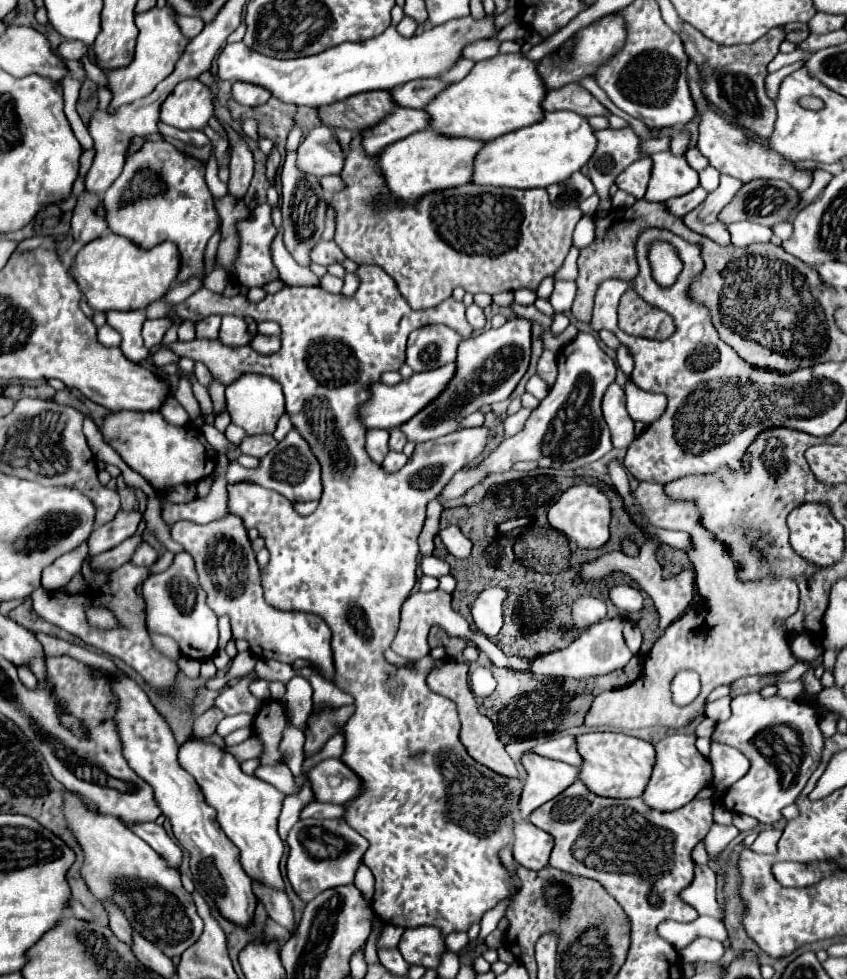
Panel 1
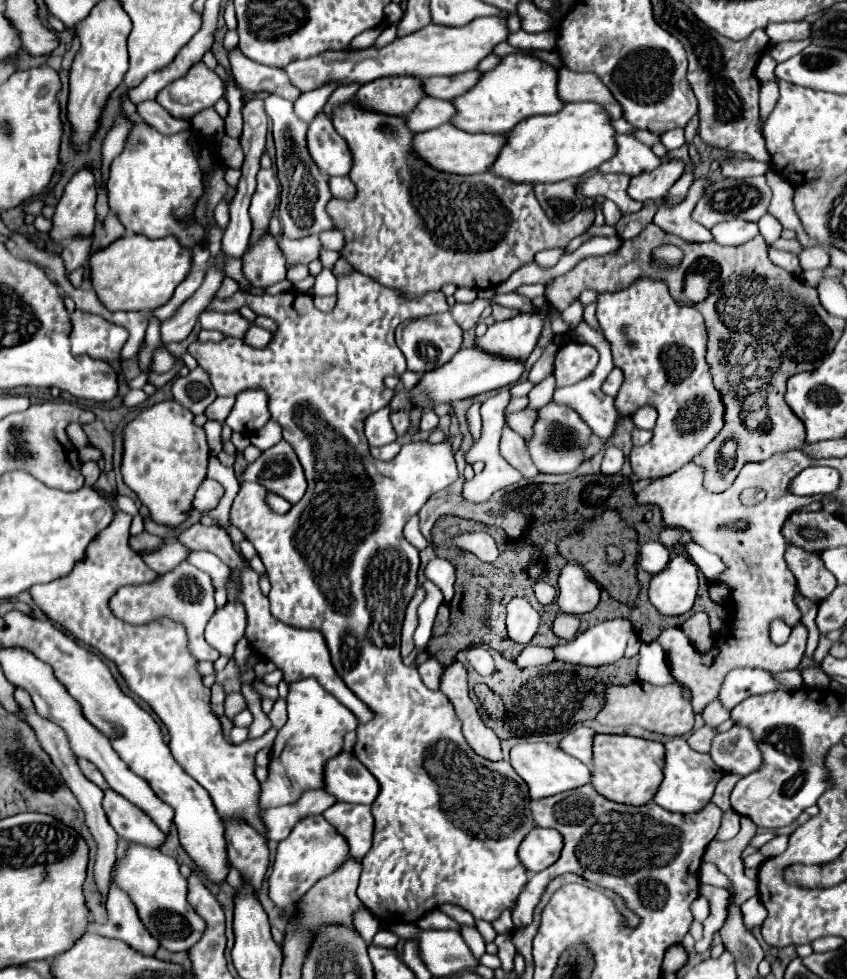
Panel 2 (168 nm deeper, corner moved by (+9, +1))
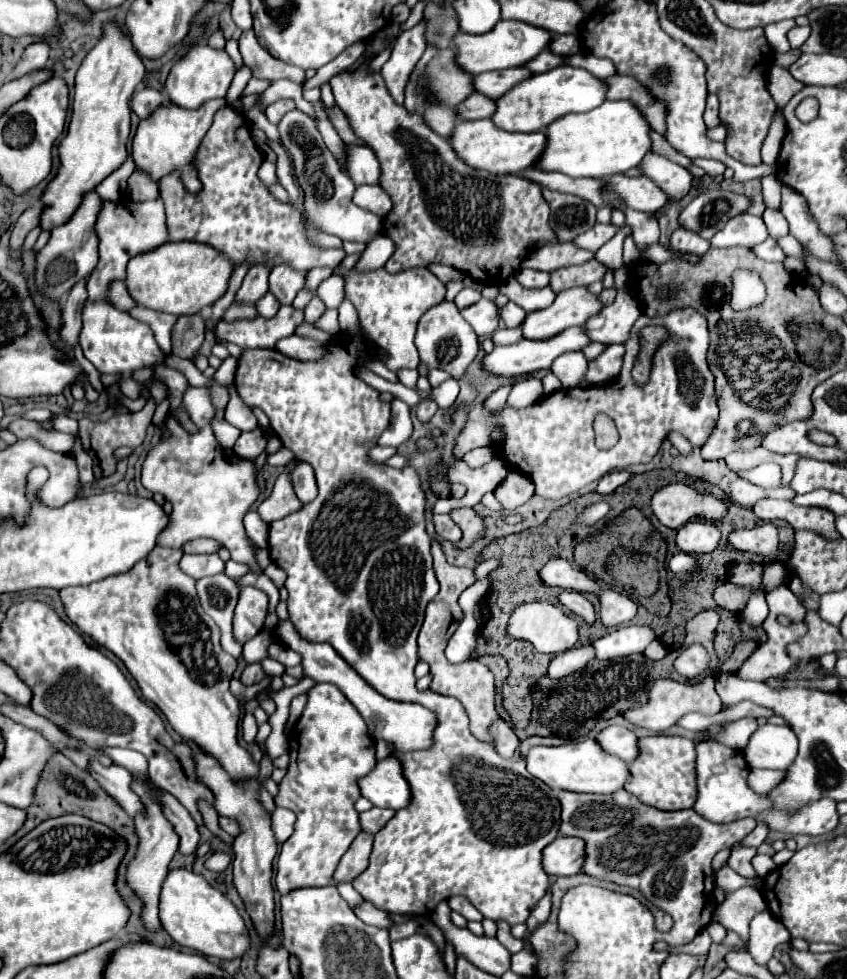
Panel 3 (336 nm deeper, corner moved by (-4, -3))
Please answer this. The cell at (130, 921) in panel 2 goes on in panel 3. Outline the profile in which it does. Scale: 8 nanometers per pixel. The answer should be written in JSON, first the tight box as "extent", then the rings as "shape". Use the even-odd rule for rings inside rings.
{"extent":[127,780,179,932],"shape":[[[133,780],[131,788],[135,788],[135,792],[139,792],[139,796],[143,796],[143,802],[147,804],[147,816],[139,816],[139,820],[135,820],[135,834],[139,838],[139,846],[137,846],[137,854],[131,860],[131,864],[127,866],[127,886],[137,894],[137,898],[143,902],[141,908],[141,922],[149,932],[159,932],[161,924],[157,918],[157,902],[159,902],[159,890],[161,890],[161,882],[169,872],[169,864],[177,852],[179,846],[179,836],[173,832],[173,826],[169,824],[169,820],[163,816],[159,804],[155,804],[149,786],[139,784],[137,780]]]}

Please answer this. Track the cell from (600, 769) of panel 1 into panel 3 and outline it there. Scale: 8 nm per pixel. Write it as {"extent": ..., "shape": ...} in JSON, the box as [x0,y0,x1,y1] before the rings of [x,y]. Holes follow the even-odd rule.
{"extent":[625,736,695,810],"shape":[[[649,736],[649,738],[639,738],[637,746],[639,754],[629,766],[631,778],[629,782],[625,782],[625,790],[635,798],[639,798],[643,804],[653,806],[657,810],[691,808],[691,804],[695,802],[695,742],[681,736]]]}

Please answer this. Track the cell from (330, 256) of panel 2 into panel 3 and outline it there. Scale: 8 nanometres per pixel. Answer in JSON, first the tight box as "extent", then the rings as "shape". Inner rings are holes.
{"extent":[159,106,345,270],"shape":[[[229,106],[221,108],[215,114],[213,126],[205,134],[197,152],[195,164],[203,182],[203,190],[199,194],[185,192],[179,176],[175,174],[165,176],[159,182],[159,196],[163,198],[167,212],[169,240],[193,240],[209,244],[223,252],[223,256],[233,264],[247,260],[251,264],[265,262],[271,268],[283,262],[299,270],[311,270],[315,266],[337,268],[345,258],[345,250],[317,250],[307,242],[307,224],[301,212],[275,200],[267,192],[265,184],[257,178],[257,168],[261,162],[263,156],[251,138],[251,126],[247,118]]]}

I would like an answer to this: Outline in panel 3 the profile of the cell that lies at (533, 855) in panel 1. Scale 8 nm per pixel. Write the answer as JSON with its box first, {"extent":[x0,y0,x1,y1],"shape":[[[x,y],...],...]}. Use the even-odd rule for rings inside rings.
{"extent":[543,836,585,876],"shape":[[[557,836],[543,850],[543,868],[549,876],[573,876],[581,872],[585,858],[585,844],[579,838]]]}

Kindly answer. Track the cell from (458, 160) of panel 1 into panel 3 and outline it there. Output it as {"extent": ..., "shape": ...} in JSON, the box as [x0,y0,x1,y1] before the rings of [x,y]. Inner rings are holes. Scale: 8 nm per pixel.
{"extent":[449,118,545,174],"shape":[[[485,118],[485,120],[471,120],[471,122],[459,122],[451,136],[449,144],[455,150],[455,154],[471,168],[477,170],[487,170],[491,174],[517,174],[531,164],[537,162],[545,148],[545,134],[541,132],[531,132],[531,134],[521,134],[521,132],[505,132],[495,128],[495,124]]]}

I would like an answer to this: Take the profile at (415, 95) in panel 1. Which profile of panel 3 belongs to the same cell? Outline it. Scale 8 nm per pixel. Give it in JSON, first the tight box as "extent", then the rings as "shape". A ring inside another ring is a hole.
{"extent":[473,68,531,100],"shape":[[[509,68],[503,72],[485,72],[479,76],[473,76],[473,88],[475,88],[475,92],[485,94],[495,100],[495,98],[503,96],[515,84],[525,80],[525,76],[529,76],[529,74],[531,72],[525,68]]]}

